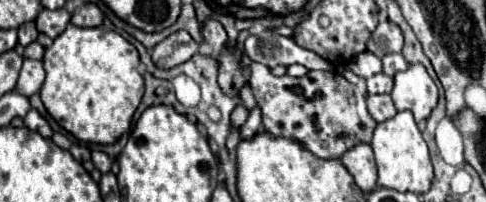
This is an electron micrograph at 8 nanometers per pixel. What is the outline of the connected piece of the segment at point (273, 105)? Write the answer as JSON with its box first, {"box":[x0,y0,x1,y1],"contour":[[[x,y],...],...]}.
{"box":[249,63,377,159],"contour":[[[253,63],[249,85],[263,113],[263,129],[273,137],[299,139],[319,159],[341,159],[359,143],[371,143],[377,127],[367,111],[365,85],[353,85],[335,71],[309,71],[303,77],[275,77],[269,67]]]}

